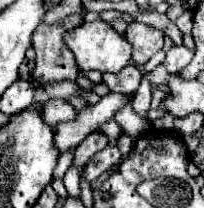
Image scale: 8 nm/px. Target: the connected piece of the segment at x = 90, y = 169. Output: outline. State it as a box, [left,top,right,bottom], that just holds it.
[82,146,122,182]

